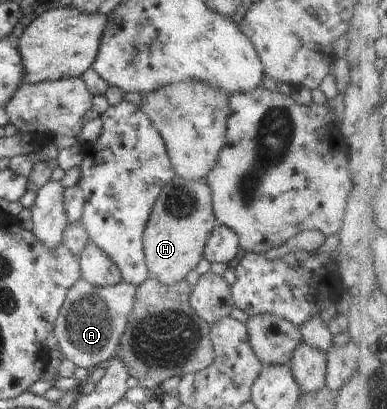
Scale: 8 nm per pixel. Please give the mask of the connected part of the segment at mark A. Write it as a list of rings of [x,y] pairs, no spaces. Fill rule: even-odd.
[[[84,278],[70,287],[55,320],[53,332],[63,356],[77,367],[90,371],[105,366],[118,351],[120,338],[128,324],[128,315],[134,306],[136,289],[126,280],[98,288],[88,284]]]

